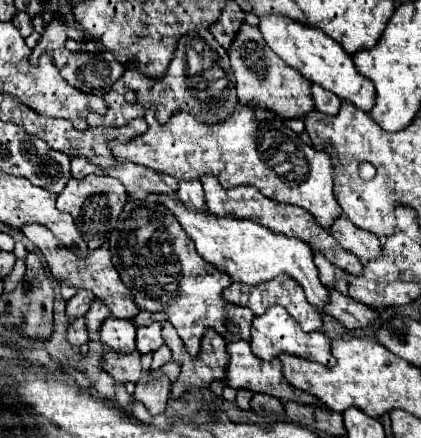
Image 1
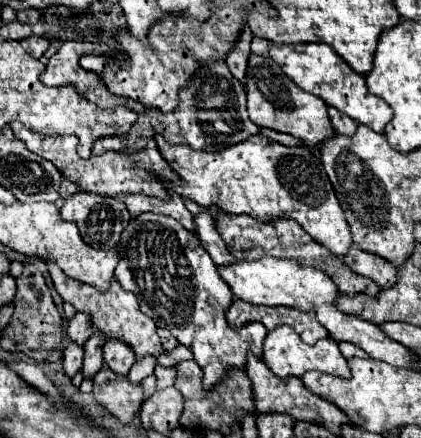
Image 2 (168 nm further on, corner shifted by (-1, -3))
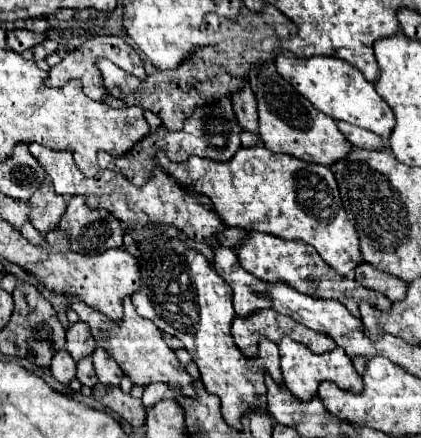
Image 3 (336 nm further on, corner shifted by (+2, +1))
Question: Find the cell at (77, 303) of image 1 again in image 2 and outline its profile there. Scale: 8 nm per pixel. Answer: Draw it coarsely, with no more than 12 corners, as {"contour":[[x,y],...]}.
{"contour":[[87,313],[69,319],[67,333],[75,343],[85,345],[95,327]]}

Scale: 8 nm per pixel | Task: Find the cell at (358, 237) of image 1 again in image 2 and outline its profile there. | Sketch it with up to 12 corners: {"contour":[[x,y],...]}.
{"contour":[[351,245],[345,265],[381,287],[395,283],[395,265]]}

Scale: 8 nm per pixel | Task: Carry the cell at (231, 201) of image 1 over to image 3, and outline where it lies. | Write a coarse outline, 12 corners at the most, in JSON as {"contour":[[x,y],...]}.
{"contour":[[252,231],[234,251],[262,281],[340,301],[360,317],[360,301],[392,303],[334,273],[316,249]]}

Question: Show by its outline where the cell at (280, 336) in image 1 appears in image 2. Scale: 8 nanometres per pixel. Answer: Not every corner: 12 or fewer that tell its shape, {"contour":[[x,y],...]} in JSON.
{"contour":[[289,325],[263,341],[263,363],[281,379],[317,369],[351,377],[337,341],[307,345]]}

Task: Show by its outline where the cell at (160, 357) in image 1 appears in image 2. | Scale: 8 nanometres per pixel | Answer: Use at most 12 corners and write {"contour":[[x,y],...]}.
{"contour":[[155,367],[157,389],[171,387],[175,367]]}

